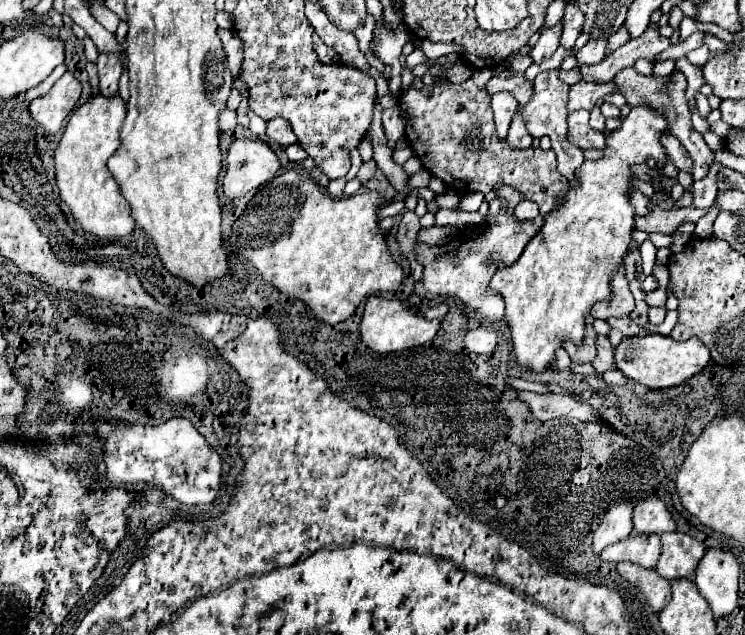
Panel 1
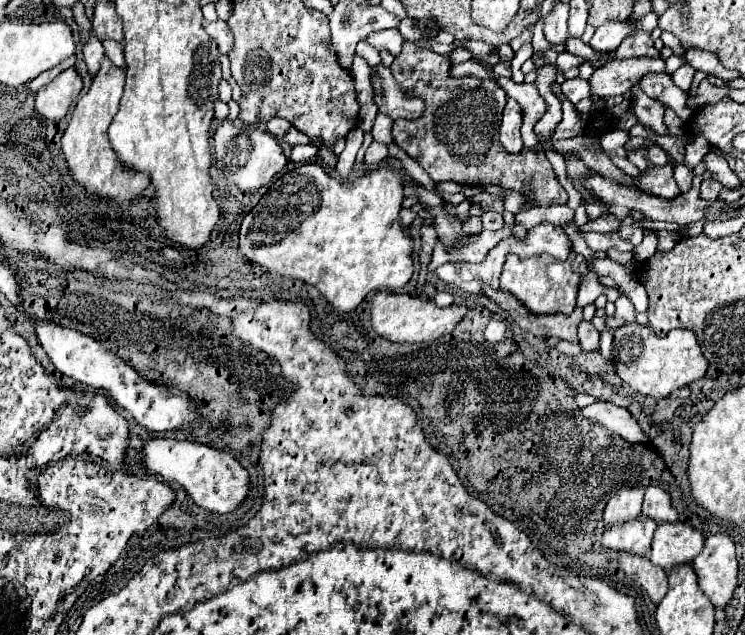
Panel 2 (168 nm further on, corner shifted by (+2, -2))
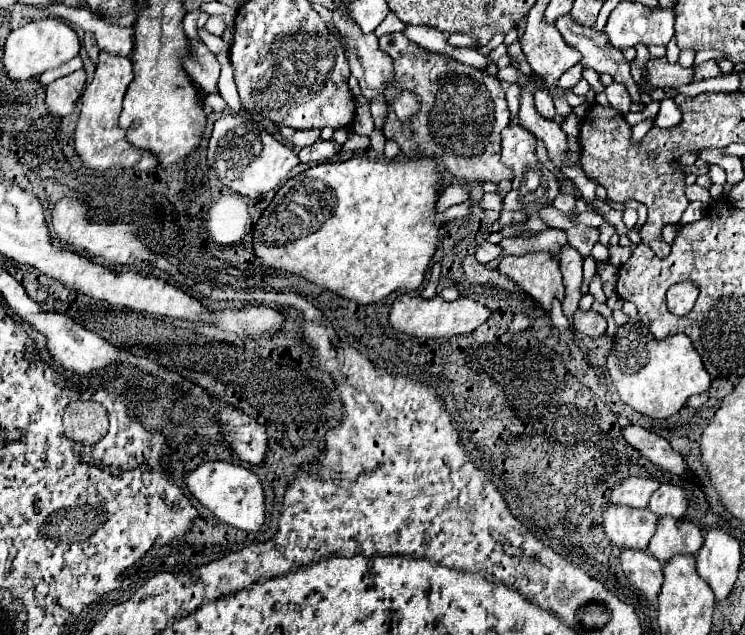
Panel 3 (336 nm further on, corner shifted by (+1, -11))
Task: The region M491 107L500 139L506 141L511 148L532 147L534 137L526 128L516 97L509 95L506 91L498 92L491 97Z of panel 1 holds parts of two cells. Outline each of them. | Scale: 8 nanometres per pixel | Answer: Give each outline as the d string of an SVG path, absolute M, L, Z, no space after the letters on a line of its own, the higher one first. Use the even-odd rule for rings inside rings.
M503 91L491 97L491 107L497 135L500 139L505 141L508 137L512 119L516 112L519 111L519 103L516 97Z
M517 111L514 115L509 131L507 140L505 140L511 148L526 149L532 147L534 137L526 128L523 113Z

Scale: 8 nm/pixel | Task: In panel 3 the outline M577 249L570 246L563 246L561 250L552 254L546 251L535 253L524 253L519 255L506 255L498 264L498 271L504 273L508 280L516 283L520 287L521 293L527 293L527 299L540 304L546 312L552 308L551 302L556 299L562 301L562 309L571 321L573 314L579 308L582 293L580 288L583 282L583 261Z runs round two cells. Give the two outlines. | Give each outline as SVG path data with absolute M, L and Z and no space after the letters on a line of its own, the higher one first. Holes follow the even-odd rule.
M563 246L561 250L554 253L554 258L560 263L562 280L565 288L565 297L562 299L562 309L571 321L573 314L579 308L582 293L580 288L583 282L583 260L577 249Z
M550 252L506 255L500 260L498 271L516 283L521 293L525 291L525 297L540 304L545 312L551 310L555 298L562 301L565 297L560 263Z

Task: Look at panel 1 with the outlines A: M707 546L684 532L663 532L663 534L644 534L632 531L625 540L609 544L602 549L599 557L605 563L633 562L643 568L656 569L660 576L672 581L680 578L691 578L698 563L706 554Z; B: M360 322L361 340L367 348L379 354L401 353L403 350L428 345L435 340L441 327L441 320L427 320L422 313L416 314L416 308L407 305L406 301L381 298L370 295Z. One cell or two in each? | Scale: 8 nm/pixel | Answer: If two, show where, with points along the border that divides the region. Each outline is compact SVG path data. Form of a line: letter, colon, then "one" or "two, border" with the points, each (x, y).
A: two, border (661, 535), (660, 553), (655, 563), (655, 568)
B: one

